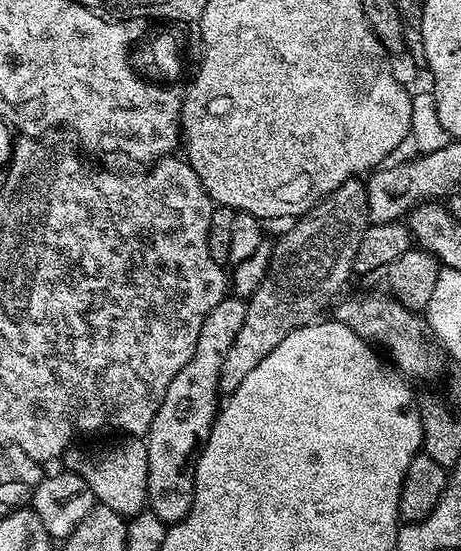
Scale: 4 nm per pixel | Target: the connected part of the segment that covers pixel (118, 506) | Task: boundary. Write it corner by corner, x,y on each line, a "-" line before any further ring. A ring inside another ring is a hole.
129,437
124,441
126,443
109,447
94,459
84,459
79,452
70,450
67,467
85,478
94,500
100,506
110,507
123,516
132,517
140,515
147,507
147,449
140,438

